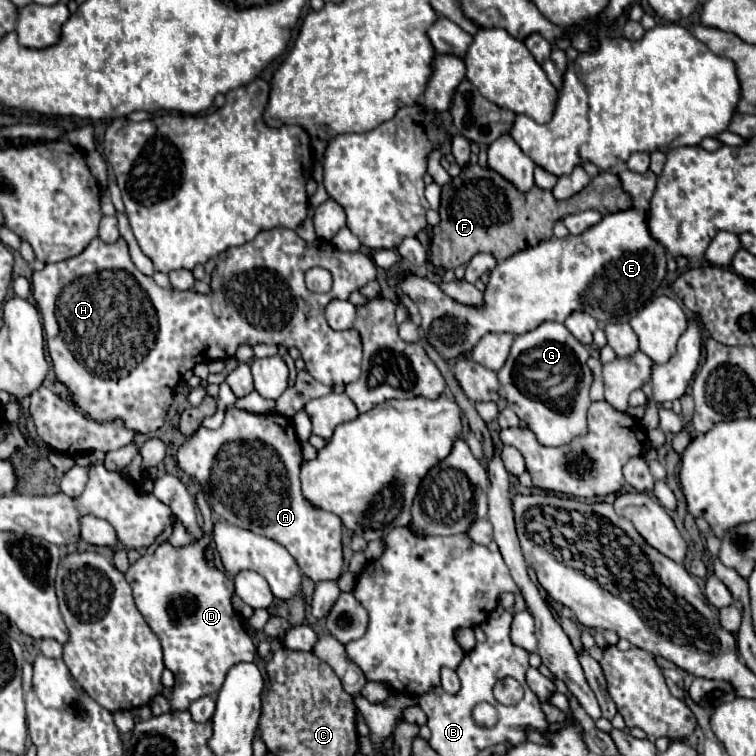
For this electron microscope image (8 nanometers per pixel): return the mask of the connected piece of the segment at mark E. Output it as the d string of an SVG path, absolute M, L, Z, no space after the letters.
M636 208L608 214L586 230L580 236L568 234L564 240L562 238L550 238L544 240L528 250L516 252L514 256L502 260L492 272L490 280L484 290L484 304L482 306L464 306L452 298L448 298L432 280L422 278L422 276L406 276L400 282L402 292L406 292L418 306L422 322L420 322L420 334L426 338L426 342L440 352L444 360L458 358L466 352L470 352L478 340L488 334L488 332L510 332L510 334L524 334L528 330L534 330L542 322L564 322L570 312L582 310L592 314L596 320L606 322L624 314L632 314L642 310L650 300L654 290L660 286L660 282L666 276L666 250L660 246L648 232L646 226L646 212L640 212Z

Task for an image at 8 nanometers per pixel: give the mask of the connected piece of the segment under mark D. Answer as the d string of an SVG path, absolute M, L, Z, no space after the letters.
M204 492L196 494L196 502L202 512L204 538L186 548L174 548L170 542L164 542L152 556L142 556L126 572L136 606L158 636L164 650L164 666L176 680L168 700L172 712L188 710L204 694L216 696L228 670L238 662L252 662L256 656L256 646L230 602L234 594L232 578L218 568L210 568L204 560L204 546L210 542L214 522Z

